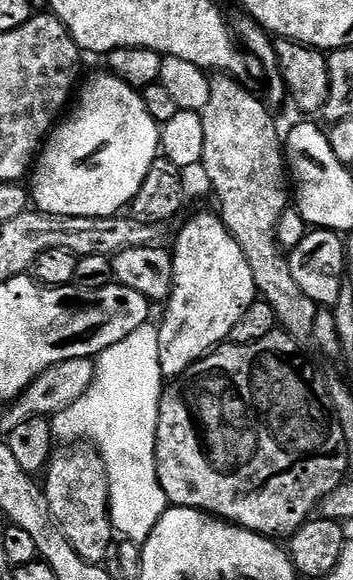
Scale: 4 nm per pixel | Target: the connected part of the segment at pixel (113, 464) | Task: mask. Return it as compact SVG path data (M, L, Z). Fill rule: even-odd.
M147 322L144 326L140 326L140 330L132 330L128 338L116 342L116 346L99 354L96 358L94 378L90 385L78 400L73 400L64 412L58 413L52 420L54 434L59 441L74 442L81 438L97 448L102 456L110 483L110 521L125 539L139 546L145 544L146 539L152 534L156 516L155 513L138 508L137 502L130 500L130 488L152 488L152 490L158 488L154 451L156 450L158 407L162 401L163 391L164 377L160 370L158 329L153 323Z

